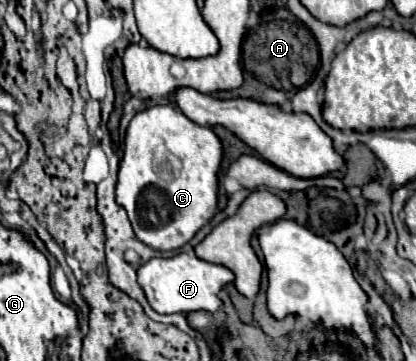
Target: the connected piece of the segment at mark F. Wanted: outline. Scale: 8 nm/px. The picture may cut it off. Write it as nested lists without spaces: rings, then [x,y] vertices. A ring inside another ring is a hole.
[[[179,253],[171,259],[151,259],[149,263],[139,267],[137,275],[149,305],[157,313],[191,313],[191,311],[215,313],[221,307],[221,299],[217,297],[219,291],[235,279],[227,267],[207,263],[197,257],[189,257],[187,253]]]

